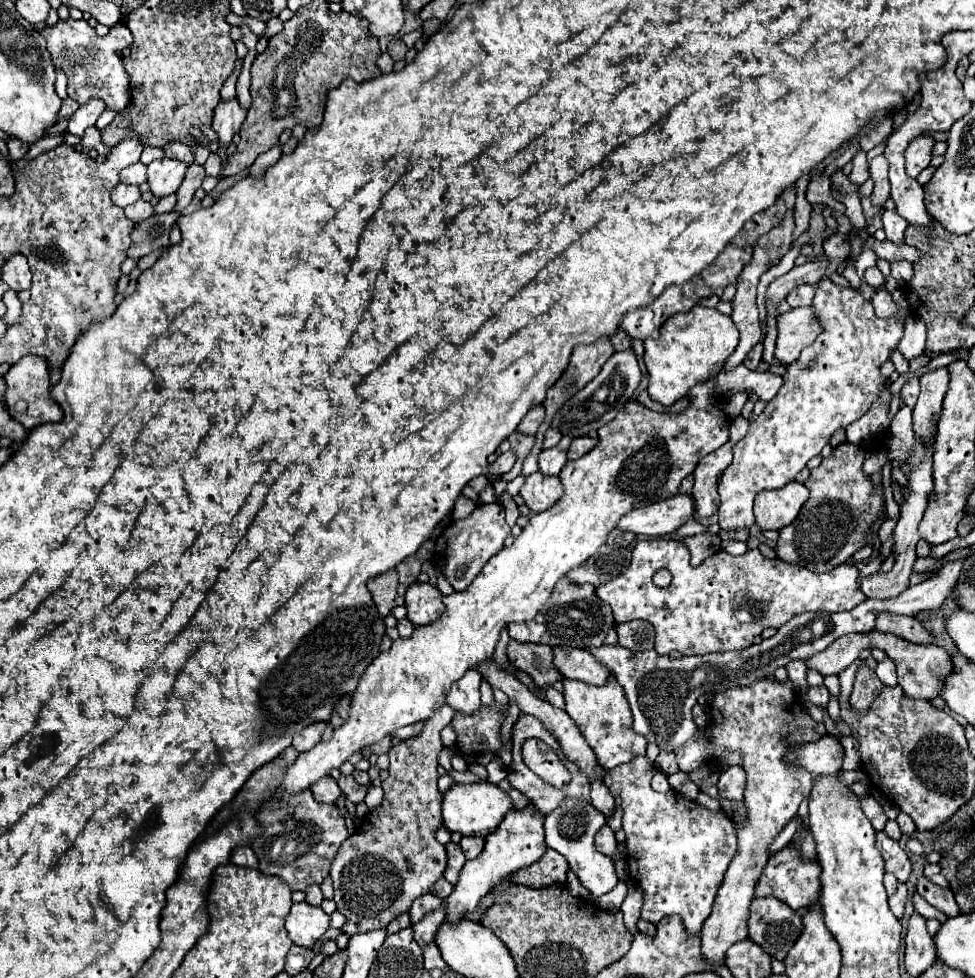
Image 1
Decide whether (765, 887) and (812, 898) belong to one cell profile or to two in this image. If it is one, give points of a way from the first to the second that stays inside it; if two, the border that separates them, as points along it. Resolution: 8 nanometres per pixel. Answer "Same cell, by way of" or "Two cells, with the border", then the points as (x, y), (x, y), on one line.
Same cell, by way of (770, 882)

